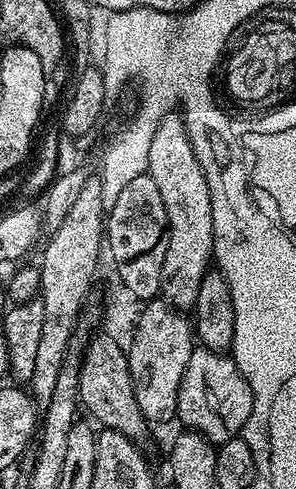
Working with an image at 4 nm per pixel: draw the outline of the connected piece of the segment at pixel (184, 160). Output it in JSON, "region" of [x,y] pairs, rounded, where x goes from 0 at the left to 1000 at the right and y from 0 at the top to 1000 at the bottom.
{"region":[[[601,231],[561,235],[534,249],[500,305],[493,348],[541,384],[568,436],[568,517],[554,517],[544,609],[591,632],[652,630],[662,599],[723,528],[723,470],[716,468],[716,403],[676,329],[642,294],[628,256]]]}

